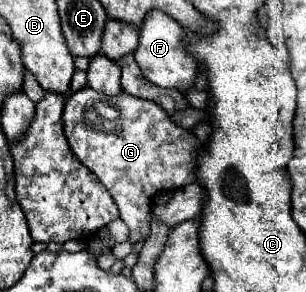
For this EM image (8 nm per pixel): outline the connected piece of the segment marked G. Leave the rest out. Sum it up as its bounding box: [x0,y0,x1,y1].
[62,85,202,241]

